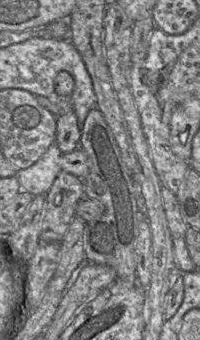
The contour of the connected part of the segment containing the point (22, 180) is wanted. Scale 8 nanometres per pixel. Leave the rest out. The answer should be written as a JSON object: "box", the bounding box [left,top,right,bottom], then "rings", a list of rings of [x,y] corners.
{"box":[16,143,62,196],"rings":[[[52,143],[47,151],[30,167],[18,170],[16,177],[21,191],[33,196],[46,195],[54,180],[61,172],[59,159],[62,152],[56,143]]]}

